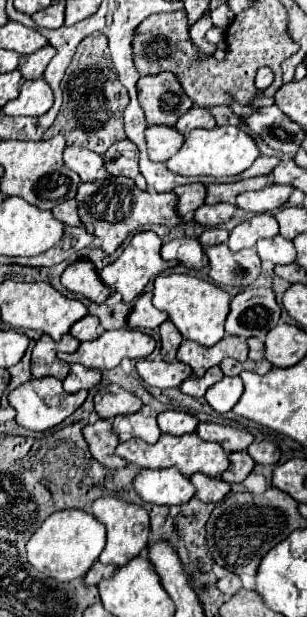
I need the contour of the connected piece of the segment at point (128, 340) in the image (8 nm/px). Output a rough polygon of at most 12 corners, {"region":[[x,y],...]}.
{"region":[[134,329],[104,331],[58,359],[114,369],[142,359],[156,341]]}

